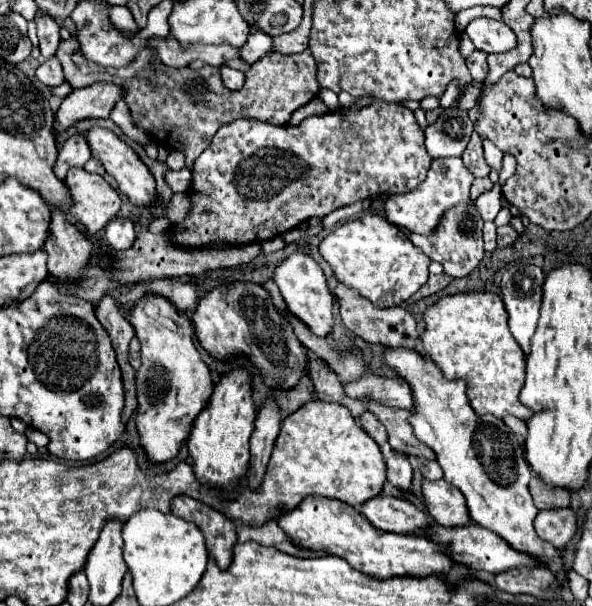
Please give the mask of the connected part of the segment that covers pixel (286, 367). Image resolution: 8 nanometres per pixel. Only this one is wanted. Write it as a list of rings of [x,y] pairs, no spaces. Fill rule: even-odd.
[[[233,281],[227,285],[219,285],[211,289],[205,297],[199,299],[197,311],[193,313],[193,325],[195,325],[195,335],[199,343],[217,359],[225,359],[231,355],[247,355],[255,367],[261,369],[261,375],[265,377],[267,385],[271,387],[281,387],[281,389],[291,389],[299,381],[301,373],[305,371],[307,365],[307,349],[299,343],[299,339],[293,335],[293,327],[279,315],[275,305],[271,303],[271,297],[267,291],[263,291],[261,285],[257,283],[247,283],[247,281]]]

